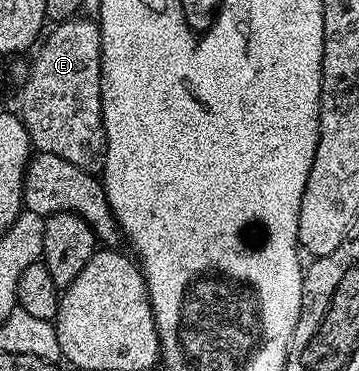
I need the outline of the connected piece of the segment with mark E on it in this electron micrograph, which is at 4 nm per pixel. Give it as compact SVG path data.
M62 19L58 23L61 25L49 37L44 37L45 45L43 40L36 49L37 57L21 88L19 115L29 131L29 143L38 153L58 155L85 172L97 174L105 162L105 127L101 121L101 30L96 19L77 19Z

